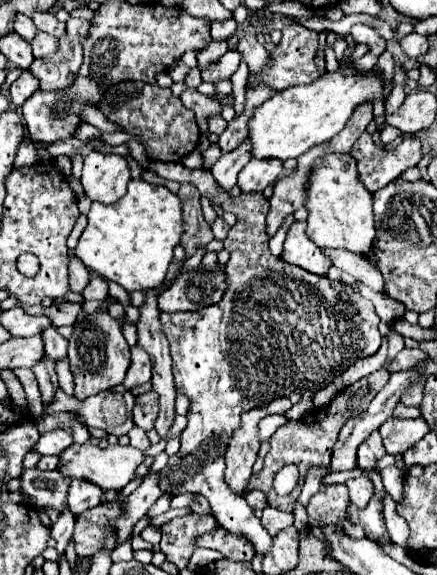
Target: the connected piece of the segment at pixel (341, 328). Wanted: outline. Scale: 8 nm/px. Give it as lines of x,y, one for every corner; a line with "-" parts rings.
150,161
148,169
162,179
196,185
202,197
218,203
222,211
230,211
236,215
236,225
224,239
224,249
230,251
230,261
224,267
228,291
224,293
220,303
192,313
160,313
160,323
170,343
170,355
174,361
172,373
176,387
190,399
188,427
182,431
182,447
162,469
160,487
164,493
172,495
188,491
202,493
208,499
218,523
230,533
250,539
256,553
264,555
268,553
268,549
272,549
272,537
262,527
260,519
254,515
246,499
232,493
224,483
224,453
228,449
228,437
232,437
232,433
240,427
242,409
248,411
260,405
268,405
268,401
276,397
288,397
290,393
316,393
324,385
338,379
354,361
374,355
382,339
378,333
380,317
376,315
374,305
350,285
330,281
326,275
308,273
306,269
300,269
296,265
292,267
284,259
270,253
270,237
266,235
266,215
270,203
262,193
240,193
238,197
232,197
228,191
218,189
220,185
216,185
210,169
186,169
182,163

